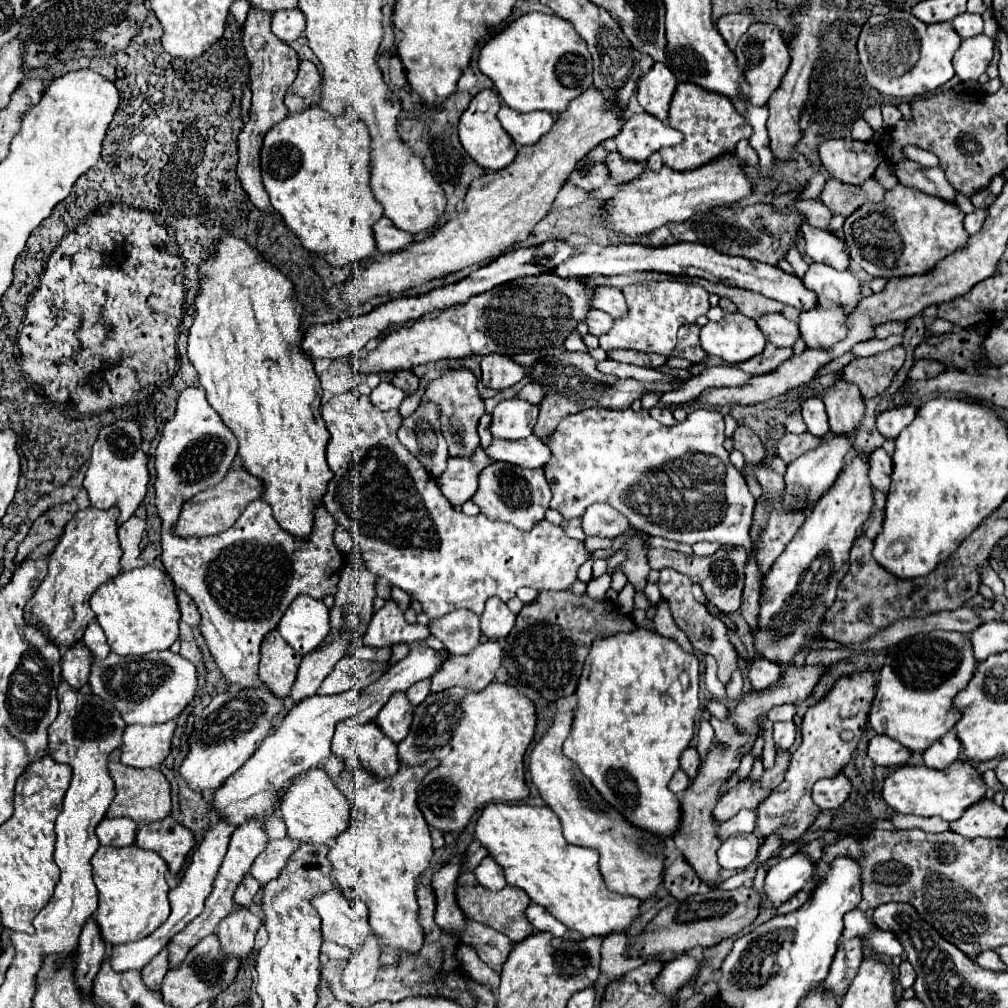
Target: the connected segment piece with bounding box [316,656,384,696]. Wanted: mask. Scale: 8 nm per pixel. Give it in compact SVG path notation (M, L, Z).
M344 656L334 670L324 678L316 694L330 696L336 692L348 692L348 690L362 690L368 684L376 682L384 674L380 664L362 662L354 656Z

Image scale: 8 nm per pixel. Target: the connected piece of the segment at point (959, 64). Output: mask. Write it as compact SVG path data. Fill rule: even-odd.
M980 34L968 40L962 40L960 48L954 54L954 70L960 80L980 78L994 56L994 38Z

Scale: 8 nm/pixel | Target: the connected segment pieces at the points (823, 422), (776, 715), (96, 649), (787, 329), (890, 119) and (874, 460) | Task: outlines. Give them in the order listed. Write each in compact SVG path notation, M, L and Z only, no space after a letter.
M812 396L802 404L802 416L804 416L804 422L806 422L810 434L822 438L830 432L828 416L824 412L824 402L818 396Z
M784 704L784 706L778 706L778 708L772 708L768 712L768 720L772 722L788 722L792 720L796 714L796 706L794 704Z
M92 620L92 622L88 624L82 642L84 642L84 646L86 646L96 658L106 658L108 652L110 652L108 642L106 642L106 636L104 636L100 624L96 624L96 620Z
M764 314L756 320L756 324L760 326L762 334L766 336L768 342L776 344L778 348L784 348L784 346L792 346L796 342L796 338L800 336L800 330L798 330L798 324L796 322L790 322L786 320L782 314Z
M884 104L884 128L892 128L900 118L902 118L902 114L900 114L898 106Z
M876 448L870 454L870 482L876 490L888 494L890 490L890 476L892 476L892 458L886 454L884 448Z

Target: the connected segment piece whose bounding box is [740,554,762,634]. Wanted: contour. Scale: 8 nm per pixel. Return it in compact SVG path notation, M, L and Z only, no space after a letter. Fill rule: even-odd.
M752 554L750 560L746 562L746 586L742 594L742 606L740 606L740 614L744 616L752 634L756 632L756 616L760 610L760 580L762 580L762 574Z

